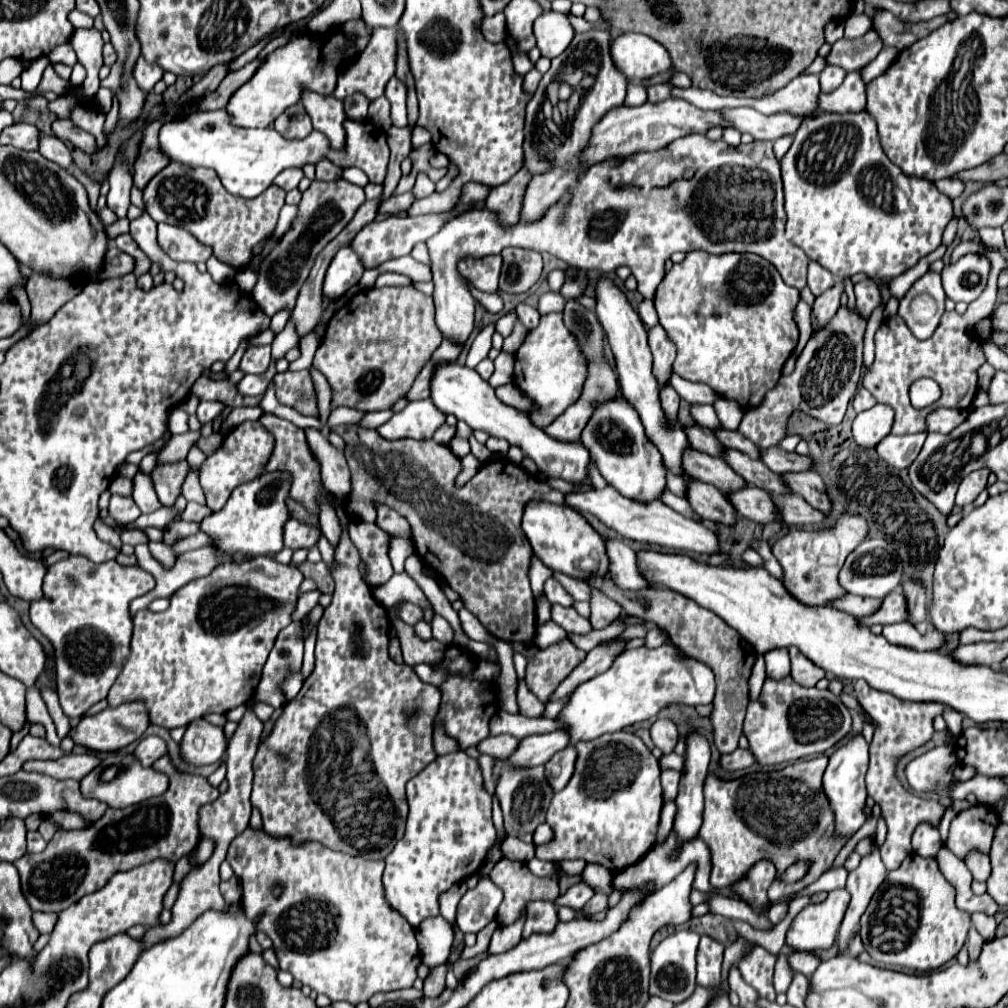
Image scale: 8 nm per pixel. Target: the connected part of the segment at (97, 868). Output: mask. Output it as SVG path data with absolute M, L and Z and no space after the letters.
M169 757L153 763L155 771L169 777L169 789L139 805L127 809L107 809L99 821L81 831L57 831L43 853L25 853L13 865L21 875L21 889L33 911L65 911L81 897L101 889L113 873L129 871L137 865L165 859L177 863L197 847L197 811L201 805L219 797L219 791L205 777L179 773L171 767Z

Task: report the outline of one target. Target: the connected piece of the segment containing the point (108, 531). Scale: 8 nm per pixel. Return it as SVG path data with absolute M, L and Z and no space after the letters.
M101 516L97 518L97 523L95 523L95 531L97 531L97 535L101 537L101 540L107 541L107 543L111 543L113 547L121 549L123 543L120 539L120 534L115 533L111 527L103 525Z

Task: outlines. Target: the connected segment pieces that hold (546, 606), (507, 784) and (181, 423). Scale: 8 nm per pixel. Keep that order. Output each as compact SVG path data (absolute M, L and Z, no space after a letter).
M541 595L541 597L539 597L539 601L537 601L537 617L539 617L539 625L551 619L549 609L551 609L551 603L547 601L547 597L545 597L545 595Z
M505 763L503 773L497 781L495 795L499 797L501 809L503 809L503 819L505 819L505 831L507 835L513 835L525 843L531 843L533 831L539 823L545 821L547 805L553 797L551 789L547 789L547 781L543 781L543 767L533 767L533 769L513 769L511 765Z
M180 407L175 408L169 415L168 427L171 433L183 434L189 431L189 415Z

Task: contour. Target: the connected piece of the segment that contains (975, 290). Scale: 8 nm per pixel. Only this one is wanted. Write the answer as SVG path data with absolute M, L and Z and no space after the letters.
M963 255L957 263L943 267L943 289L955 303L971 303L985 289L989 261L983 255Z

